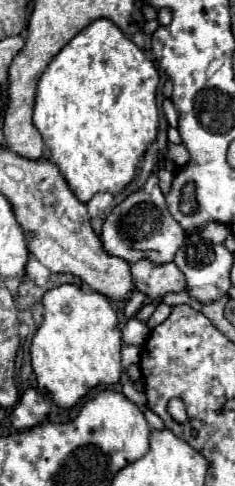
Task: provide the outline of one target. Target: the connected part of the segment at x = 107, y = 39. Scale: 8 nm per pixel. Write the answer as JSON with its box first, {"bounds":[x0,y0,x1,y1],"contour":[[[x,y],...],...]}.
{"bounds":[33,19,157,203],"contour":[[[97,19],[77,33],[39,79],[33,123],[81,203],[95,193],[119,193],[135,177],[143,153],[157,137],[157,67],[109,19]]]}

